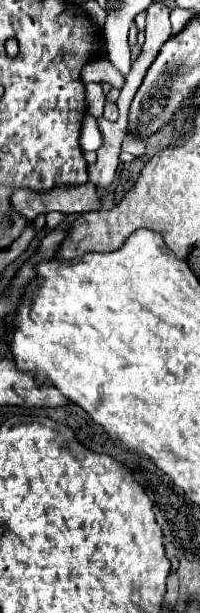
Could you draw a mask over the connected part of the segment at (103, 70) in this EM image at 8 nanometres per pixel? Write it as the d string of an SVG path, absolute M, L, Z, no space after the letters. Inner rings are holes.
M92 59L92 61L88 61L82 67L82 81L84 83L90 83L90 81L96 81L96 83L108 81L116 89L120 89L124 85L124 79L120 77L120 73L106 59Z

